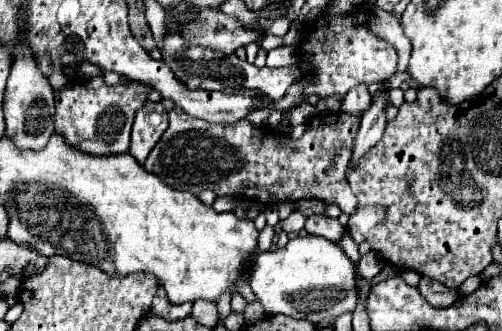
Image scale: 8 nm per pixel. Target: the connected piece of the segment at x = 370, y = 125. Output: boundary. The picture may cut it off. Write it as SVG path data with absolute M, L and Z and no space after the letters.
M387 90L383 94L373 96L371 108L361 118L359 132L357 132L357 138L353 142L353 150L351 150L349 168L355 168L365 158L365 154L373 148L373 144L381 140L383 130L385 130L385 106L387 104L389 104Z

